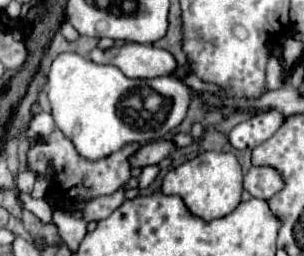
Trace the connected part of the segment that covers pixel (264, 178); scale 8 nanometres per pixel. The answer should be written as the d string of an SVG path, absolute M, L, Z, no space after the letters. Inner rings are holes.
M265 166L265 168L251 168L245 176L243 188L253 196L261 200L269 200L283 188L283 178L277 170Z

